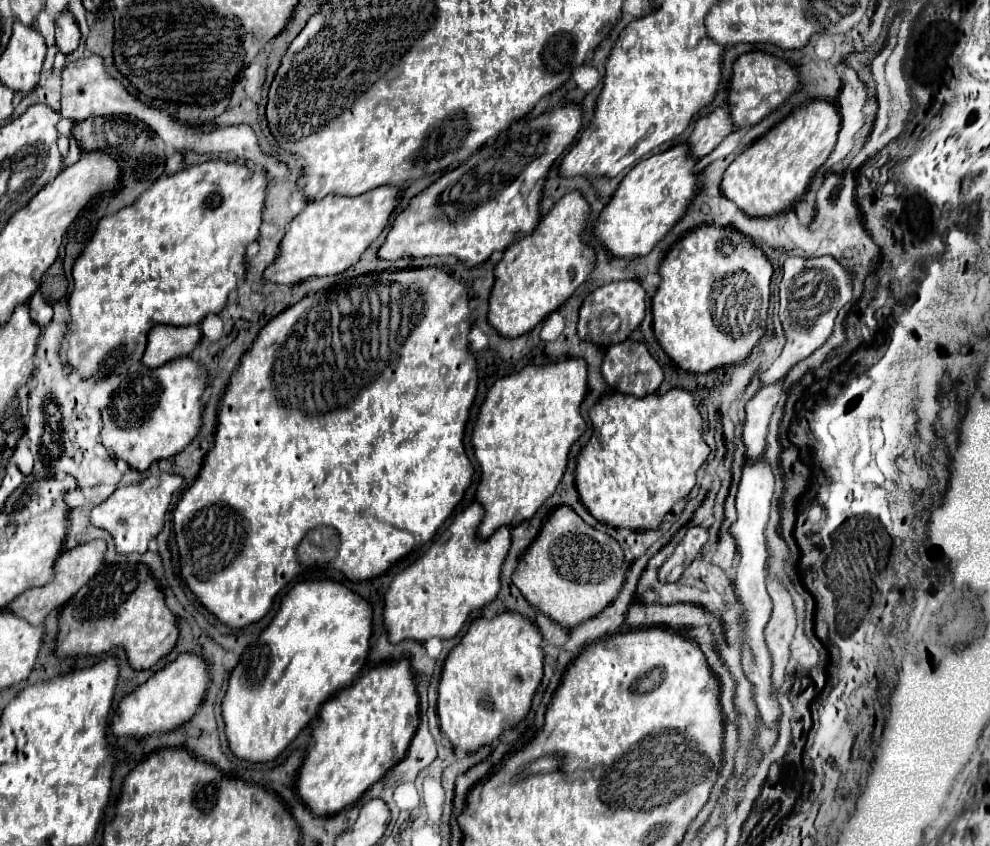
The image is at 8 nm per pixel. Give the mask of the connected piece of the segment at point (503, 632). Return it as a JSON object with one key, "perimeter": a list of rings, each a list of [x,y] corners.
{"perimeter":[[[502,612],[502,614],[496,614],[494,618],[476,618],[468,632],[464,634],[464,638],[460,640],[460,644],[456,644],[450,654],[446,656],[444,660],[444,668],[442,668],[442,678],[440,678],[440,686],[438,686],[438,718],[440,718],[440,728],[444,732],[444,736],[452,742],[452,746],[458,746],[462,748],[466,754],[472,754],[476,752],[478,748],[482,748],[484,744],[490,744],[492,740],[496,740],[506,728],[518,724],[530,710],[530,704],[532,704],[532,698],[534,698],[534,692],[542,680],[542,658],[544,658],[544,650],[542,650],[542,634],[538,630],[538,626],[530,620],[530,618],[524,618],[522,614],[518,612]]]}

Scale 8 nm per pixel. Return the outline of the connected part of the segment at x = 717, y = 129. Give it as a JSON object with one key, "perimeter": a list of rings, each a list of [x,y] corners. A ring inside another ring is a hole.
{"perimeter":[[[716,108],[708,116],[698,118],[694,124],[694,130],[688,138],[688,152],[694,158],[702,158],[710,154],[730,132],[732,132],[732,122],[728,116],[728,108]]]}

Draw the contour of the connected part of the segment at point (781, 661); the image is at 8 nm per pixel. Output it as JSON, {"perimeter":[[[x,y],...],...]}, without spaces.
{"perimeter":[[[778,580],[768,582],[768,594],[774,602],[774,608],[764,628],[764,640],[772,658],[772,690],[778,692],[784,682],[784,668],[790,656],[790,640],[796,630],[796,614],[790,594]]]}

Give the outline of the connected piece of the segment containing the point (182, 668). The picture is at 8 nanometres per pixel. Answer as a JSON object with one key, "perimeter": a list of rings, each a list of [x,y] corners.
{"perimeter":[[[180,654],[174,662],[152,674],[144,684],[134,688],[130,694],[122,698],[112,718],[112,734],[116,738],[136,736],[146,738],[152,734],[164,734],[176,730],[184,722],[188,722],[198,704],[204,700],[204,692],[208,688],[208,662],[198,654]]]}

